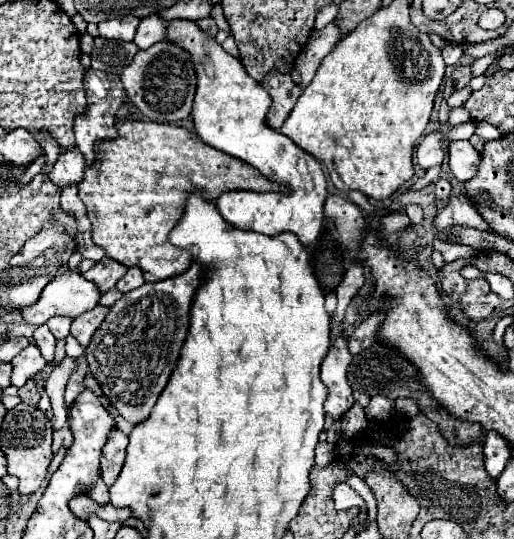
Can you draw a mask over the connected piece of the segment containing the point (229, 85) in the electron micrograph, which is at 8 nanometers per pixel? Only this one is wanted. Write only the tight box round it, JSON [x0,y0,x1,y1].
[165,21,329,247]

